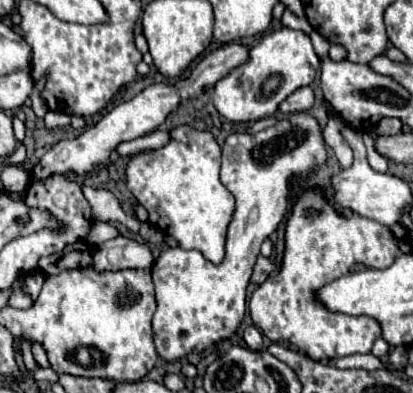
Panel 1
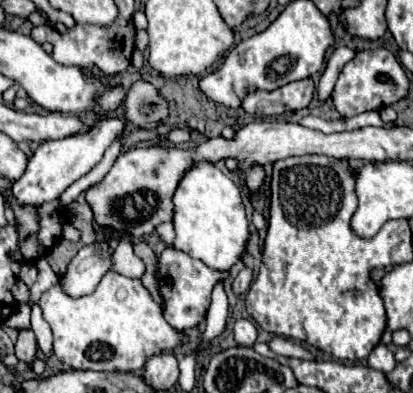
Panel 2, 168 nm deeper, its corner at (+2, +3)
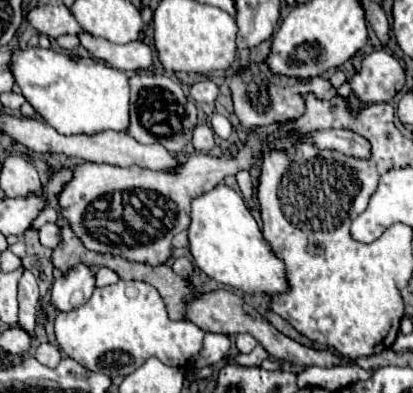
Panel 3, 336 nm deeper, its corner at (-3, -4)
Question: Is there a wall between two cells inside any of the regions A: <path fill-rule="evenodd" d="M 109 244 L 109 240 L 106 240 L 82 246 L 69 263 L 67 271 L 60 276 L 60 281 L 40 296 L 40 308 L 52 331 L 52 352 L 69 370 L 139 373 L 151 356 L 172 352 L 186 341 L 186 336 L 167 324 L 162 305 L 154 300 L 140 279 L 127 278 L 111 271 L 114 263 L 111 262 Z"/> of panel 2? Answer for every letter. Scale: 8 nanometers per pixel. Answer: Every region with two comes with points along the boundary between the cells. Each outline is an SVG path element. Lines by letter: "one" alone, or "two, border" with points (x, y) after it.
A: two, border (110, 271), (101, 278), (91, 292), (84, 295), (70, 295), (63, 289), (60, 281)

